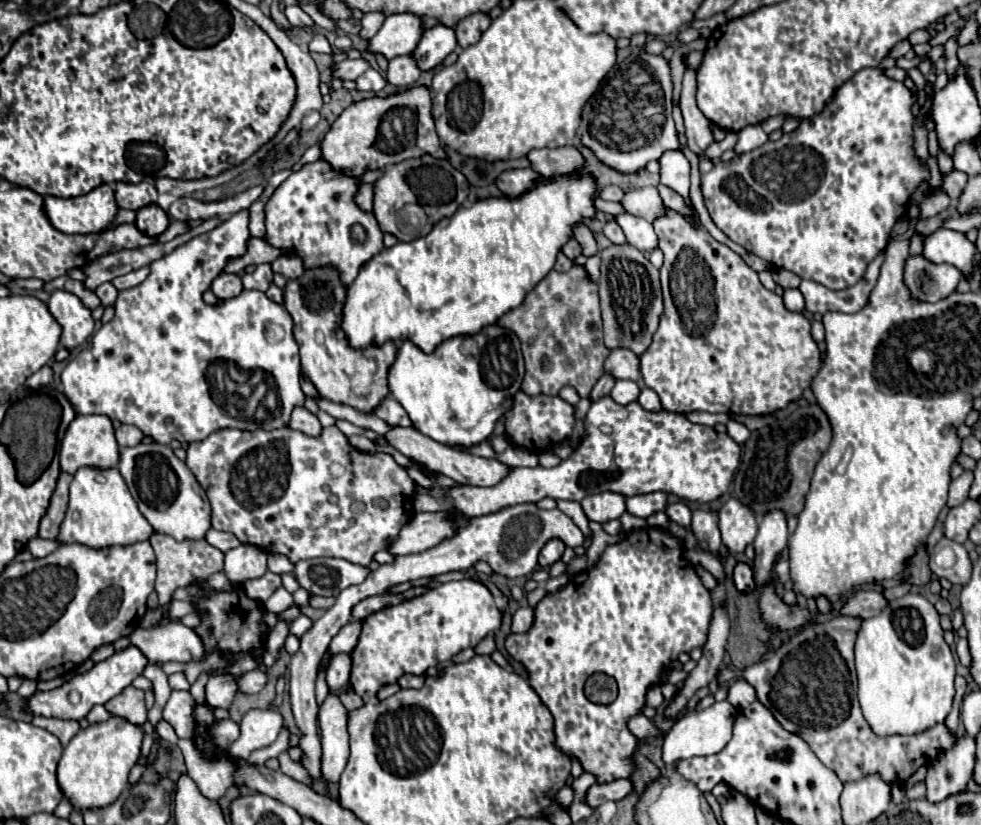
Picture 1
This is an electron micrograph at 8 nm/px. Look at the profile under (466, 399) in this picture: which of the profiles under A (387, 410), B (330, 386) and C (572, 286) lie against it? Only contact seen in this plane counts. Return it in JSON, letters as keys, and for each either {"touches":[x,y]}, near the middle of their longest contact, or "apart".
{"A":{"touches":[403,408]},"B":{"touches":[390,368]},"C":{"touches":[520,349]}}

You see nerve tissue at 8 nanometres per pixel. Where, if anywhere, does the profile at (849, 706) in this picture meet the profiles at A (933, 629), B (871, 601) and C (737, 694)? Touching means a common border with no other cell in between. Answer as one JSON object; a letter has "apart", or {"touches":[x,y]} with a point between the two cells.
{"A":{"touches":[859,701]},"B":{"touches":[852,615]},"C":{"touches":[750,685]}}

